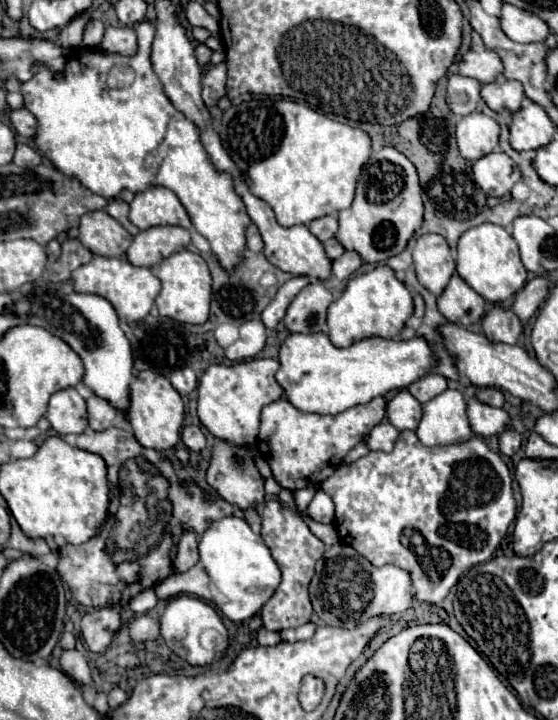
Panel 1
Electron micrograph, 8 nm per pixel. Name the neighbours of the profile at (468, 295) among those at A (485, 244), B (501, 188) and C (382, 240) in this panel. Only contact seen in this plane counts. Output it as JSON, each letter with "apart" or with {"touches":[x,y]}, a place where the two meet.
{"A":{"touches":[473,288]},"B":"apart","C":"apart"}

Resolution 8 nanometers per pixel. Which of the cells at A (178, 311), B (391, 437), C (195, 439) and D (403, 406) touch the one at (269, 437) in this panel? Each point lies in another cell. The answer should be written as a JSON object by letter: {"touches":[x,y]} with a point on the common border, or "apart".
{"A":"apart","B":{"touches":[375,425]},"C":"apart","D":{"touches":[385,411]}}

